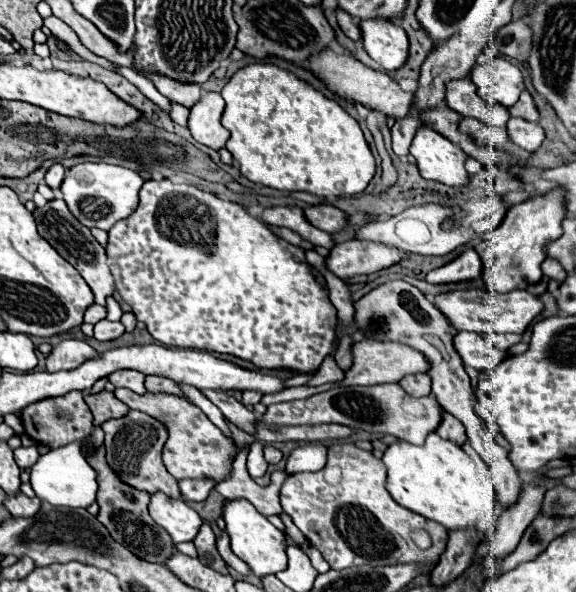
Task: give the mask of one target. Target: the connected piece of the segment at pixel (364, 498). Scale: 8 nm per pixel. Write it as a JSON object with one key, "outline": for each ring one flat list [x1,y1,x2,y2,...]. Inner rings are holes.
{"outline":[[350,442,328,446,328,462,322,470,288,476,280,488,280,504,308,542,320,550,332,570,364,564,436,564,448,540,448,530,442,524,396,504,386,490,382,460],[418,528,424,528,432,536,432,548,420,550,414,546,410,532]]}

